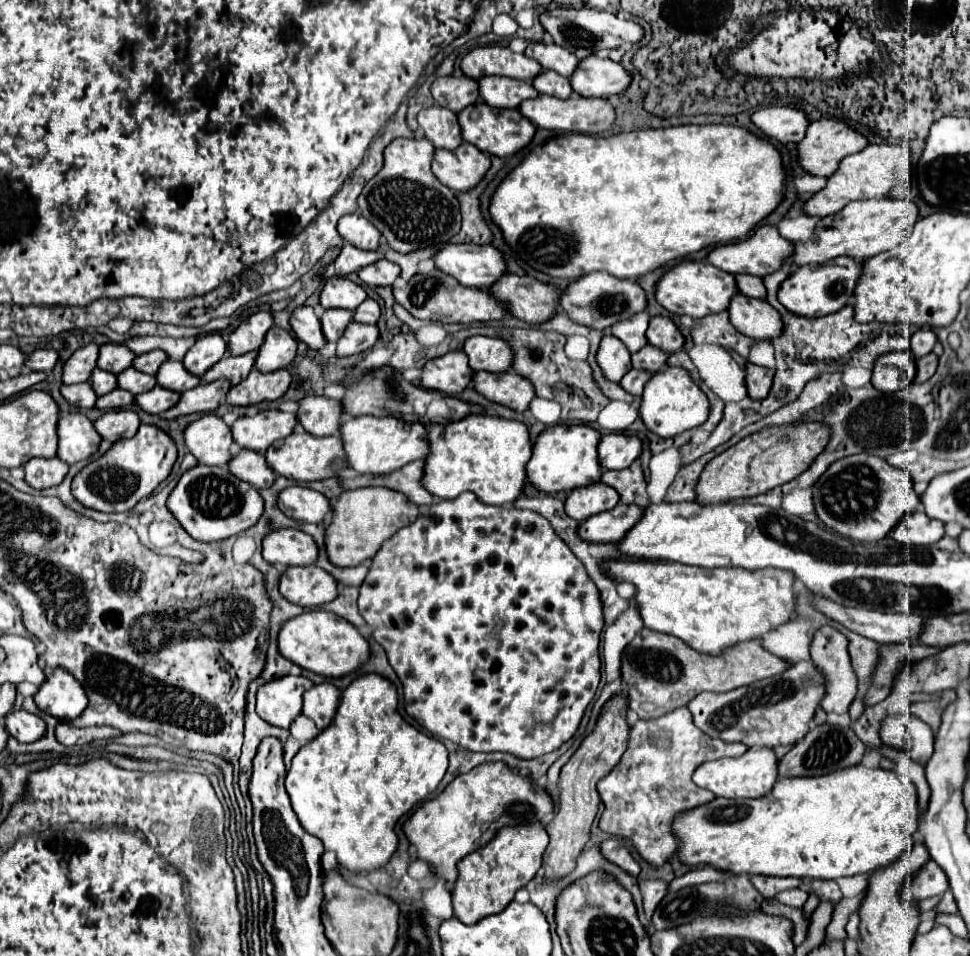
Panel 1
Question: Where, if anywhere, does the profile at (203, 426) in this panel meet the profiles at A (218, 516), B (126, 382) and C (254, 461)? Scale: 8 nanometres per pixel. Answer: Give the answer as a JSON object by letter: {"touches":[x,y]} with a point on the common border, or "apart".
{"A":{"touches":[212,465]},"B":"apart","C":{"touches":[232,458]}}

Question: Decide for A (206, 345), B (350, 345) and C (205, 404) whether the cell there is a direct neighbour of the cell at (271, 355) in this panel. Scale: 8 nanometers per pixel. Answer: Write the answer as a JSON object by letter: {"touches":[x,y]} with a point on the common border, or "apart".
{"A":"apart","B":"apart","C":"apart"}

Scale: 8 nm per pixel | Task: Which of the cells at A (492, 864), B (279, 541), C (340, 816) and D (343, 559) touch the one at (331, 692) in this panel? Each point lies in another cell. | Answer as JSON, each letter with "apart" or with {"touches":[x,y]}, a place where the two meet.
{"A":"apart","B":"apart","C":{"touches":[335,713]},"D":"apart"}

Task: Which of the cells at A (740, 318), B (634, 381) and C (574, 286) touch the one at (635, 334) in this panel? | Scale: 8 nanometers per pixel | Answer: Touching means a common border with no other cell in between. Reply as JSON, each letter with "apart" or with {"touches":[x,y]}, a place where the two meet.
{"A":"apart","B":"apart","C":{"touches":[627,317]}}

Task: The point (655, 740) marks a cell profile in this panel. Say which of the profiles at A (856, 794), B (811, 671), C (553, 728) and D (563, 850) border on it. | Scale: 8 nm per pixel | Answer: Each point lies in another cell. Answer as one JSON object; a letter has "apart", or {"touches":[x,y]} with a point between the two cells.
{"A":{"touches":[681,813]},"B":{"touches":[712,736]},"C":"apart","D":{"touches":[613,767]}}

